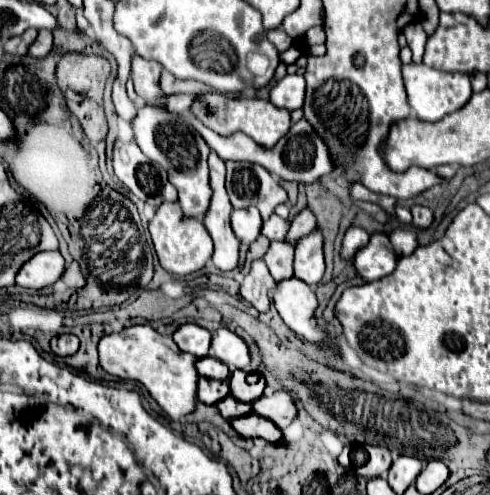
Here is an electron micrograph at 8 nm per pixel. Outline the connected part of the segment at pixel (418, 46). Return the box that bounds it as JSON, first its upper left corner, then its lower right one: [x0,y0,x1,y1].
[404,24,428,62]

